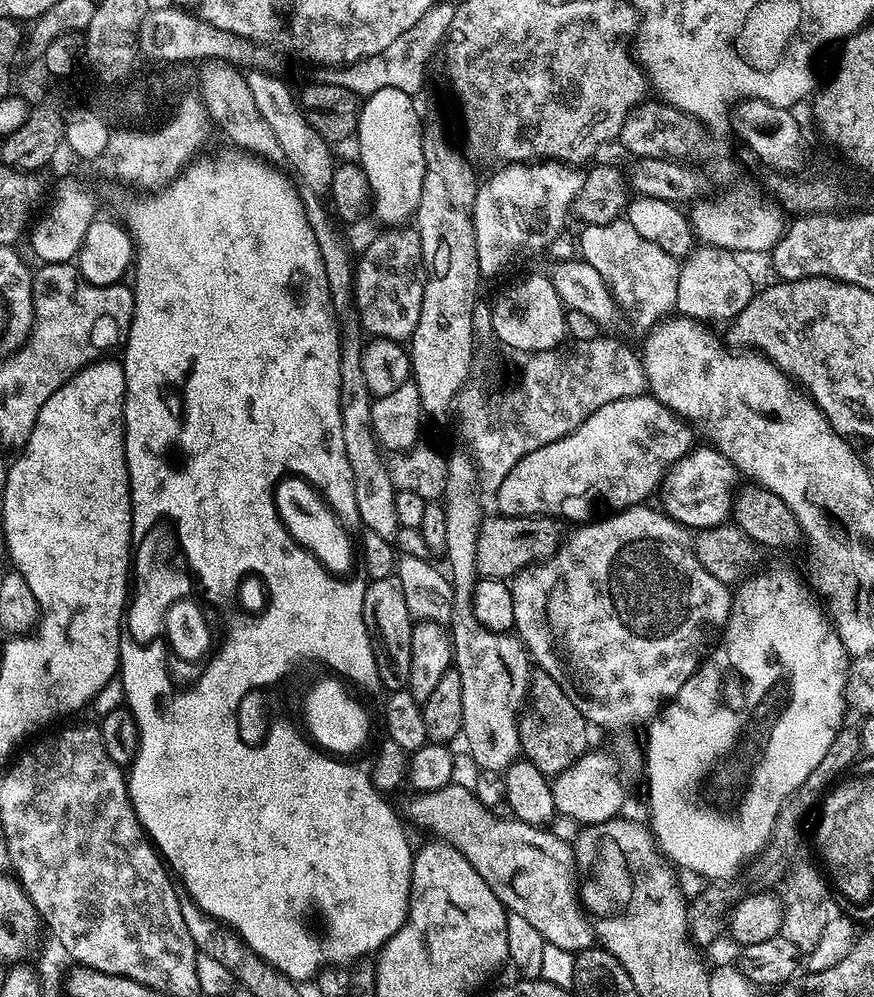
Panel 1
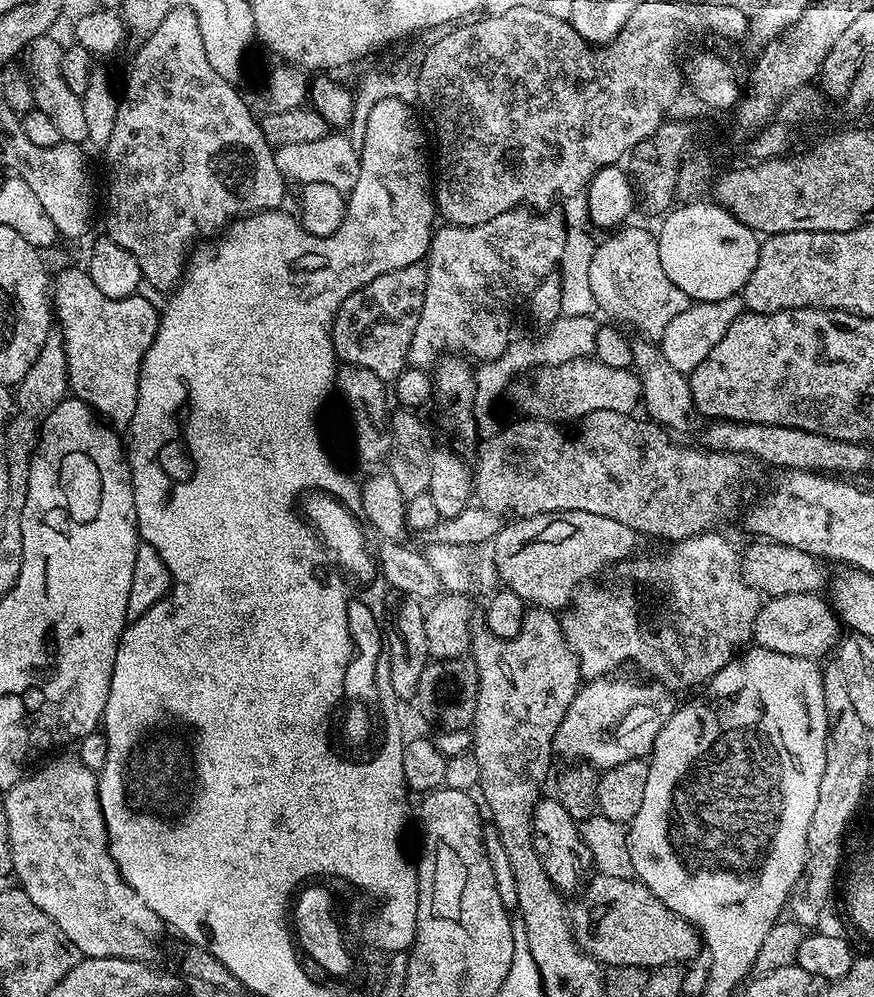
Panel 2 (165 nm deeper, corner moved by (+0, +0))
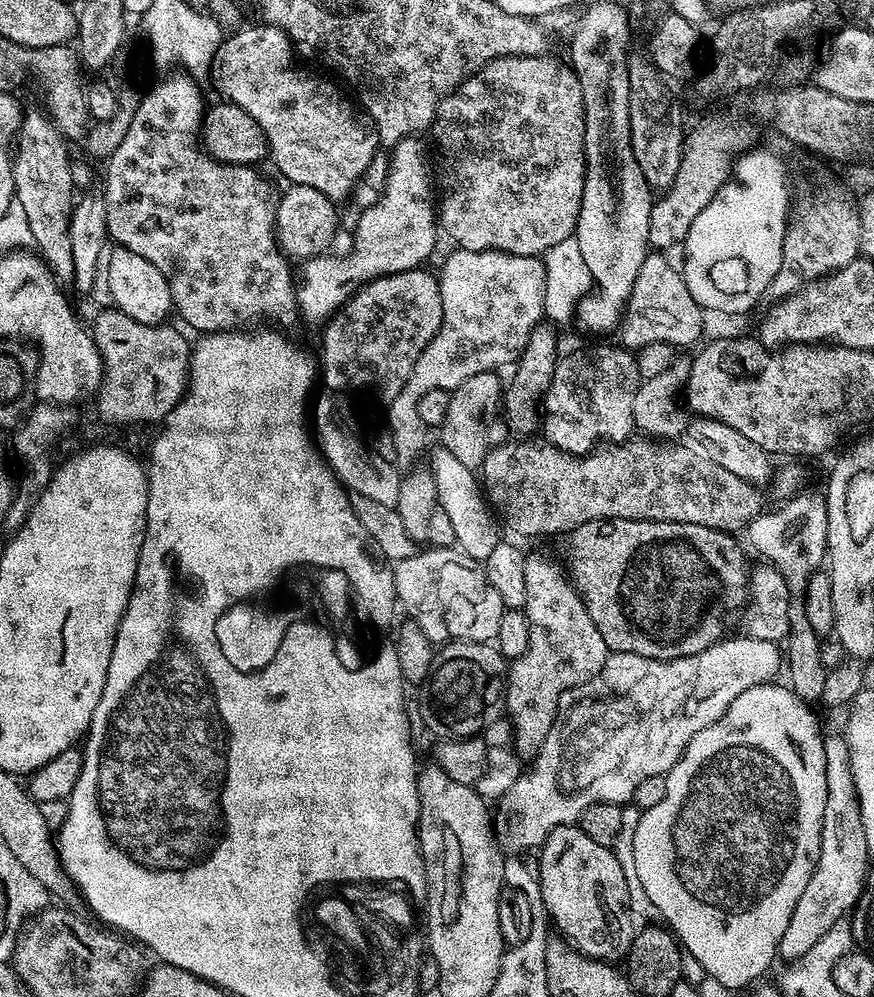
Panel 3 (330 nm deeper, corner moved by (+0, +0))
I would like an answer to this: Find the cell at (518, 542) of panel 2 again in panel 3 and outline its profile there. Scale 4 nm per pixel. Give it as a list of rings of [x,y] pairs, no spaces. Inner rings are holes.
[[[591,520],[586,524],[571,529],[572,536],[572,568],[570,576],[577,589],[582,593],[582,599],[588,606],[590,618],[594,626],[598,626],[598,634],[602,634],[602,642],[606,642],[609,653],[625,652],[638,654],[651,660],[677,660],[698,654],[719,640],[725,639],[724,619],[750,596],[750,565],[744,561],[744,552],[735,540],[735,535],[720,532],[718,529],[707,529],[706,526],[696,526],[685,522],[672,521],[638,521],[638,520]]]

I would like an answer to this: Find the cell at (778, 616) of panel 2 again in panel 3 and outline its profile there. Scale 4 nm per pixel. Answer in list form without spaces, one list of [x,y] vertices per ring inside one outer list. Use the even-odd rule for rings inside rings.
[[[750,634],[744,636],[736,636],[719,640],[714,646],[710,646],[706,650],[702,650],[693,656],[686,658],[678,658],[677,660],[651,660],[650,658],[642,658],[638,654],[626,654],[625,652],[613,652],[608,657],[608,661],[602,666],[602,670],[598,670],[598,674],[594,674],[585,684],[577,684],[574,688],[567,688],[562,694],[562,698],[558,702],[558,710],[554,718],[554,726],[550,726],[550,734],[546,734],[546,742],[542,742],[540,752],[531,761],[532,769],[525,771],[518,778],[518,782],[510,790],[506,790],[504,797],[498,802],[498,808],[494,816],[494,831],[496,834],[496,842],[501,849],[508,854],[525,854],[531,850],[539,850],[546,842],[548,833],[555,830],[558,826],[566,826],[567,824],[576,824],[581,814],[586,810],[590,810],[590,806],[595,804],[619,804],[627,805],[635,797],[638,786],[642,782],[646,782],[646,778],[654,778],[655,776],[664,776],[678,762],[678,758],[686,750],[686,746],[690,742],[690,738],[694,738],[694,734],[698,734],[702,730],[706,730],[706,726],[710,726],[722,718],[722,714],[726,714],[726,710],[730,706],[730,702],[734,702],[734,698],[738,698],[738,694],[742,694],[742,690],[750,690],[750,686],[758,686],[759,684],[767,684],[775,681],[776,676],[782,672],[782,652],[778,649],[775,640],[759,640]]]

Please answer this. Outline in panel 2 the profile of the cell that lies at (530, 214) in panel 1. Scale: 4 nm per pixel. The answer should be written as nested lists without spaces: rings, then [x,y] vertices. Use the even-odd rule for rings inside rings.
[[[519,206],[476,226],[453,227],[444,224],[433,231],[426,257],[426,298],[423,299],[418,327],[408,351],[408,364],[411,367],[429,369],[444,353],[461,354],[476,358],[478,362],[494,360],[502,355],[512,340],[510,328],[514,307],[520,300],[527,301],[536,286],[557,269],[564,252],[567,225],[560,215],[550,213],[539,214]]]

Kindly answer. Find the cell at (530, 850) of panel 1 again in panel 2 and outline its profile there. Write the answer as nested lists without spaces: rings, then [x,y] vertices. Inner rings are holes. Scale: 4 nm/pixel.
[[[597,873],[587,881],[587,884],[577,895],[578,900],[569,907],[569,924],[576,944],[585,953],[594,957],[597,963],[607,967],[634,965],[645,970],[656,970],[667,964],[685,964],[684,962],[694,959],[699,952],[701,955],[703,941],[699,929],[693,927],[689,920],[682,918],[676,911],[670,910],[640,881]]]

